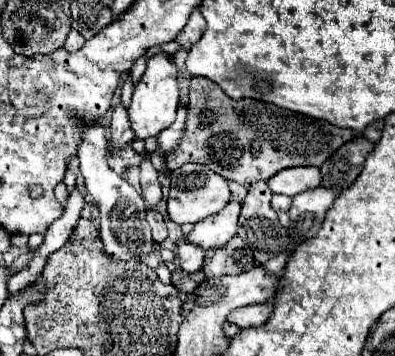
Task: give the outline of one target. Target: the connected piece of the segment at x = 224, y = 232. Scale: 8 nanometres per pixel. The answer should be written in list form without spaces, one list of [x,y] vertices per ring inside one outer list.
[[[232,194],[226,208],[222,208],[218,214],[212,214],[212,216],[196,222],[194,230],[186,238],[194,244],[200,244],[204,250],[220,248],[232,236],[236,236],[238,214],[240,214],[240,198]]]

